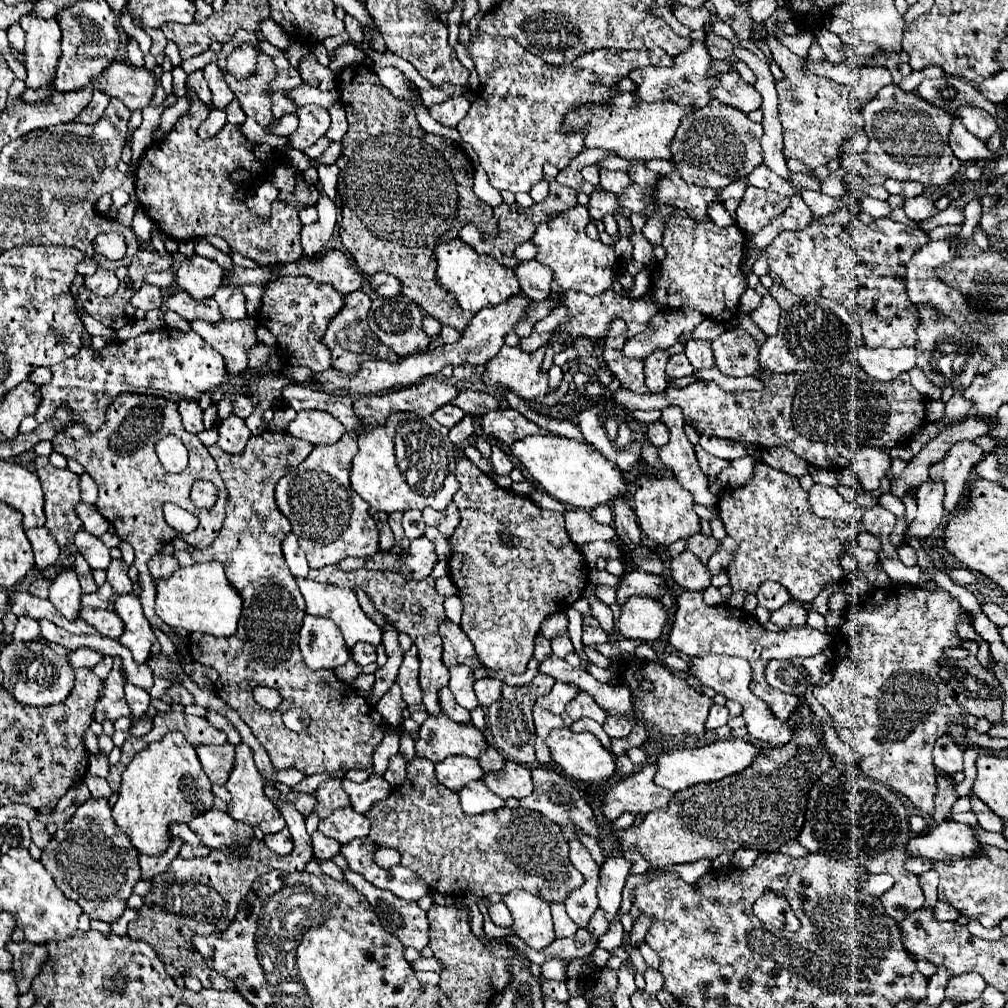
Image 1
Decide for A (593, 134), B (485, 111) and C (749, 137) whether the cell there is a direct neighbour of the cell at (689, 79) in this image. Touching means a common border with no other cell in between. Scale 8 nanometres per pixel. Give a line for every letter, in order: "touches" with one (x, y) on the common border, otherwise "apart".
A: touches (659, 100)
B: touches (653, 65)
C: touches (705, 105)

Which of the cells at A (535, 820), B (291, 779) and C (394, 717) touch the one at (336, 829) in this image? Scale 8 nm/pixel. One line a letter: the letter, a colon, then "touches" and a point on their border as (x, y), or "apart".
A: touches (369, 824)
B: apart
C: apart

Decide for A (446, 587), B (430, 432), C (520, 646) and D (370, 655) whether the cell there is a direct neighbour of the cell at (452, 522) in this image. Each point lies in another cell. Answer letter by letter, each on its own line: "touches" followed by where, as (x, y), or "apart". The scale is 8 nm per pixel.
A: apart
B: touches (437, 510)
C: touches (459, 516)
D: apart

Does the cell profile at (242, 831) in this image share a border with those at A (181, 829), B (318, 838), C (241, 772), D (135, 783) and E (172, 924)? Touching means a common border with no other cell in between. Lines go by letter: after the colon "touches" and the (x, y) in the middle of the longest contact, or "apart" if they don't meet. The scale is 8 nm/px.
A: touches (196, 835)
B: apart
C: touches (237, 819)
D: touches (199, 813)
E: touches (227, 851)

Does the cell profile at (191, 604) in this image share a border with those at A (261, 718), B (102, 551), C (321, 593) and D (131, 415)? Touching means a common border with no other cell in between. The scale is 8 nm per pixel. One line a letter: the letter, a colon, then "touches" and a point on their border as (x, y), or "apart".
A: touches (230, 585)
B: apart
C: apart
D: touches (154, 608)

